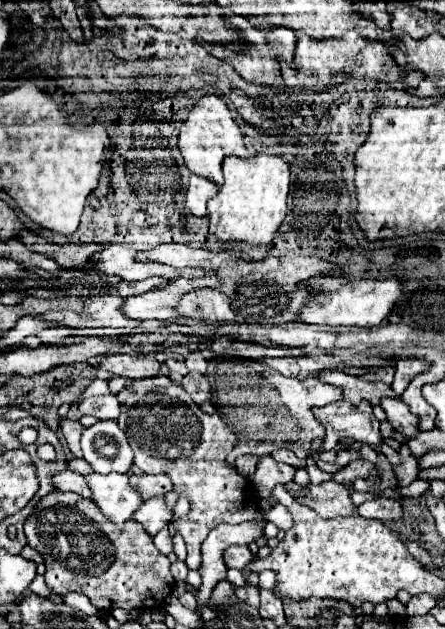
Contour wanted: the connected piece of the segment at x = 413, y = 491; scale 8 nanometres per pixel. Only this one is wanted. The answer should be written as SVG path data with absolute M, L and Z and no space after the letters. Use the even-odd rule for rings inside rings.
M417 479L407 487L400 487L398 492L401 498L419 497L423 495L429 488L429 482Z

